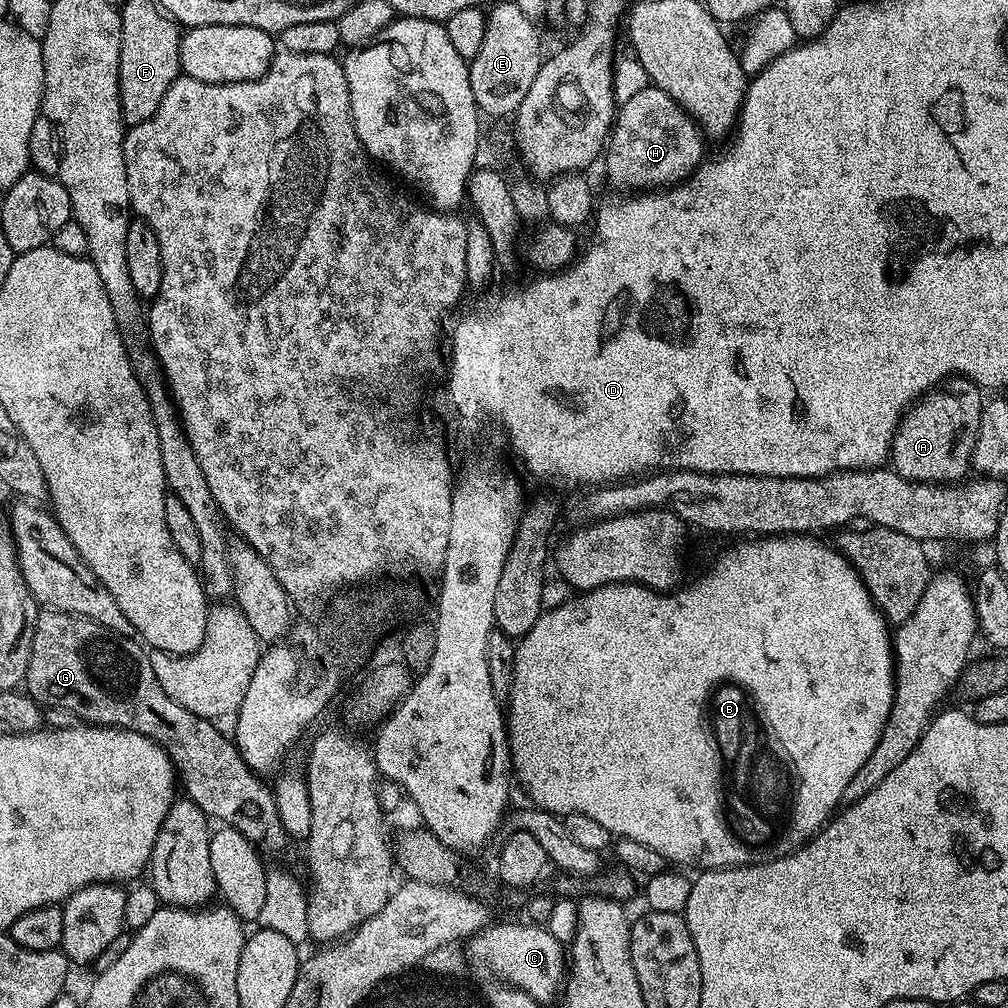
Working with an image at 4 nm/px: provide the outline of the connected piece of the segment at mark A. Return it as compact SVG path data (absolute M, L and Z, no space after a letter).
M967 378L949 379L943 386L924 393L900 418L900 425L892 439L891 467L902 479L922 484L951 485L953 482L963 481L972 468L972 451L976 445L984 401L982 390Z

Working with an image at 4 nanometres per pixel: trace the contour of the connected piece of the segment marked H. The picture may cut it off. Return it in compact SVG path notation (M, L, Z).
M647 86L619 107L602 164L608 167L608 176L616 184L633 184L636 190L659 190L687 180L700 167L706 156L704 143L706 137L692 115L670 94Z

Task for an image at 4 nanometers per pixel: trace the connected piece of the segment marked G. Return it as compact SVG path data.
M44 610L37 615L34 626L34 642L30 650L26 692L37 704L48 708L70 710L77 721L92 726L124 728L148 736L161 744L178 773L179 783L186 791L187 799L193 800L213 821L229 828L236 828L257 848L268 852L280 852L290 840L276 809L273 789L263 784L261 777L242 758L231 739L228 740L215 728L211 719L200 717L179 705L162 690L154 674L149 653L131 636L120 636L85 616L69 612Z

